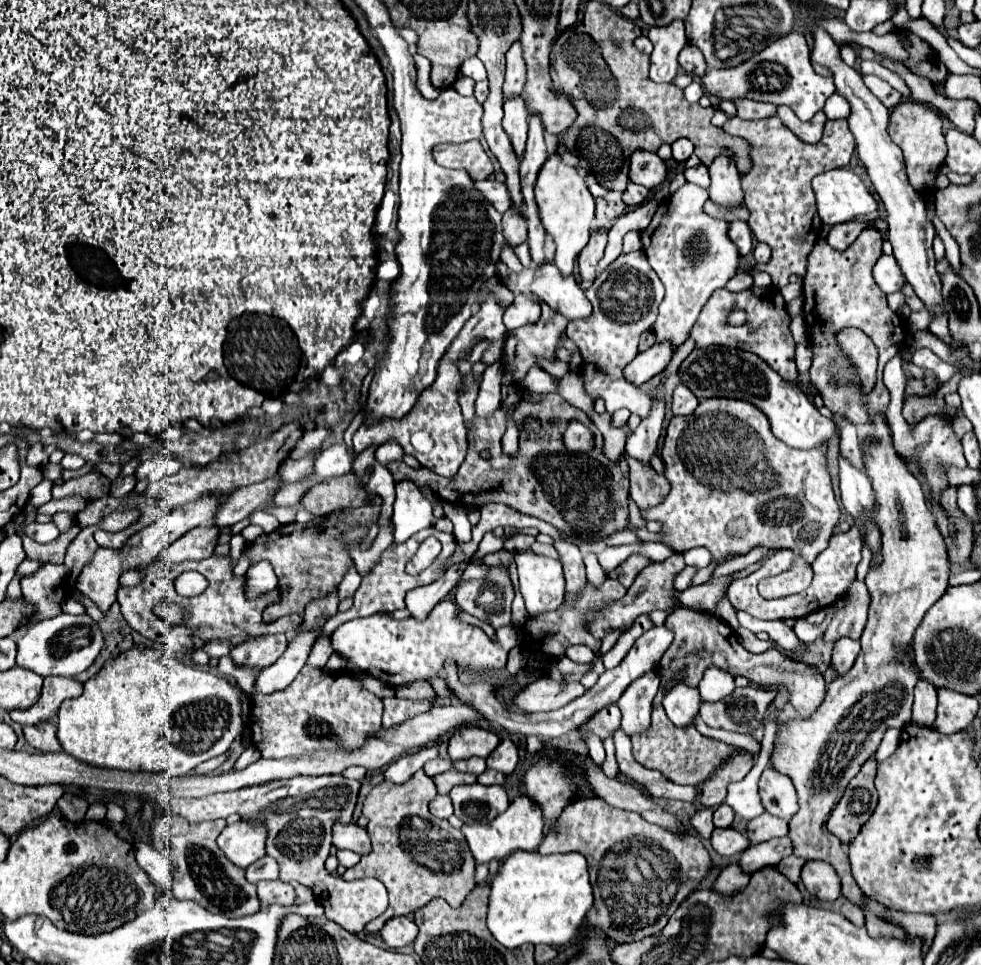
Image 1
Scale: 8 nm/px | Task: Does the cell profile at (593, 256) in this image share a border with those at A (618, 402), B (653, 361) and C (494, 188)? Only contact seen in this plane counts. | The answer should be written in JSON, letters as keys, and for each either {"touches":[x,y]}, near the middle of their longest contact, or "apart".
{"A":{"touches":[592,282]},"B":"apart","C":"apart"}

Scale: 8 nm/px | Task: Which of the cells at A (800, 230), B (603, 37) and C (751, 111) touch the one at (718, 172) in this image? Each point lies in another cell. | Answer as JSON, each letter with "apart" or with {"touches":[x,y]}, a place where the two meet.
{"A":{"touches":[741,189]},"B":{"touches":[735,159]},"C":"apart"}

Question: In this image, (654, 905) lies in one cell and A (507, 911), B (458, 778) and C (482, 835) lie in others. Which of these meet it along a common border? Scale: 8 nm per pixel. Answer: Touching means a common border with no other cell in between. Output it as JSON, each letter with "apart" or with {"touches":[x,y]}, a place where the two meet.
{"A":{"touches":[588,873]},"B":"apart","C":{"touches":[542,838]}}

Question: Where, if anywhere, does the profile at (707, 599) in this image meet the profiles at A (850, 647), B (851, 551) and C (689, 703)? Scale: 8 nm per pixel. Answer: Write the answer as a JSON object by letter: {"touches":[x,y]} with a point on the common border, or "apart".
{"A":"apart","B":{"touches":[727,585]},"C":"apart"}

